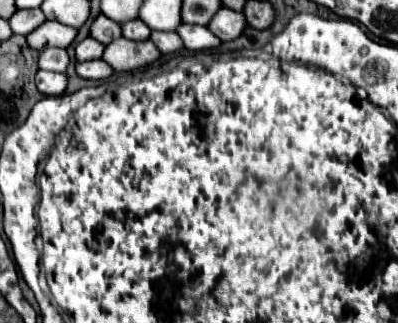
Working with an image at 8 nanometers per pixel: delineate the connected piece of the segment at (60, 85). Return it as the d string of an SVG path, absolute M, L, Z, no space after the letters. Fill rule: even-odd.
M39 70L39 74L37 74L37 88L45 96L59 96L67 88L67 76L59 74L59 72Z

